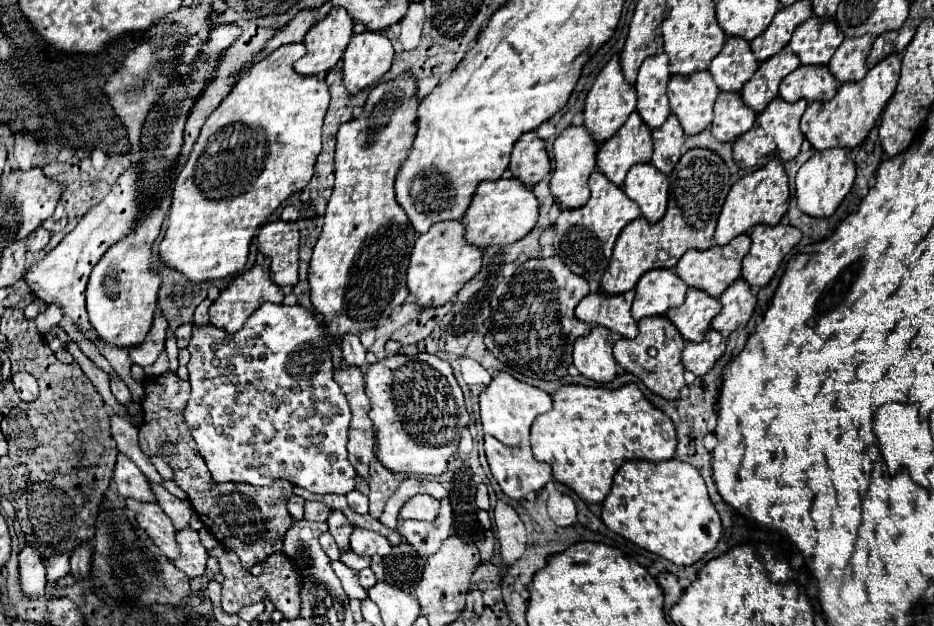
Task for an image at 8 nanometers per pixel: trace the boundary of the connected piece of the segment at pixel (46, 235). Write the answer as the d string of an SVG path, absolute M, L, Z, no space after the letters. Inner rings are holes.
M37 227L37 229L25 239L25 243L27 243L27 249L29 249L31 253L37 253L37 251L41 251L41 249L49 243L49 239L51 239L51 231L47 231L47 229L43 229L43 227Z

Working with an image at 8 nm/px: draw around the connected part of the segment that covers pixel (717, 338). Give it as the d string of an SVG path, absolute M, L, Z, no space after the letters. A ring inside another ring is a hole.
M709 329L701 343L685 343L681 361L687 371L701 377L723 355L725 345L727 345L727 341L721 337L721 333L717 333L715 329Z

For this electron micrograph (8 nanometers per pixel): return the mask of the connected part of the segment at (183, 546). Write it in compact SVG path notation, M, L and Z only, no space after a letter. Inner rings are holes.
M185 527L177 531L177 545L179 545L179 557L173 561L177 569L187 573L189 577L199 577L205 573L205 563L207 563L207 549L203 547L199 533L193 531L191 527Z

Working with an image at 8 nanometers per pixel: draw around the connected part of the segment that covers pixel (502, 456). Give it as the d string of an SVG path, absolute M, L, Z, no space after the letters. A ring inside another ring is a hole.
M499 373L497 377L493 377L491 385L479 395L479 405L481 423L485 429L485 453L489 459L491 473L499 483L501 491L507 497L519 501L527 493L543 489L545 483L553 477L553 473L547 463L535 461L535 457L531 455L529 429L537 415L547 413L553 407L549 393L533 385L519 383L509 373Z

